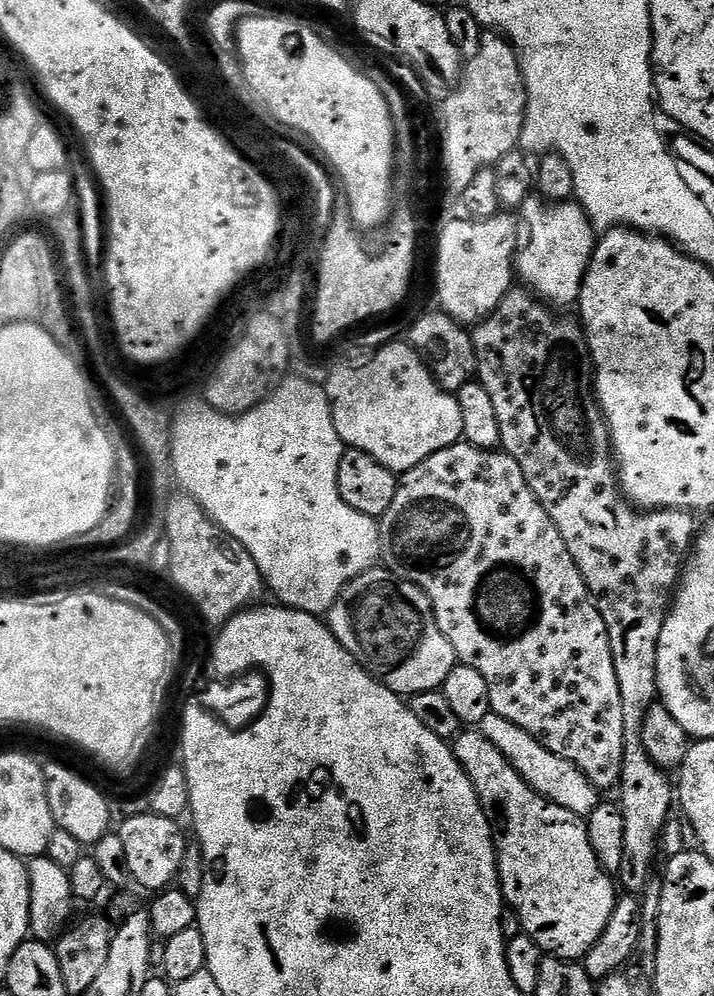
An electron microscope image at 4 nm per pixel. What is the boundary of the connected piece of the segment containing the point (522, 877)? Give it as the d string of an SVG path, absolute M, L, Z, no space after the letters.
M461 731L455 737L454 751L478 794L480 805L492 822L500 885L507 907L516 911L521 929L532 936L545 953L562 960L579 961L587 956L594 942L602 938L602 930L606 930L606 922L610 922L610 914L614 914L618 899L617 881L605 872L590 846L587 823L536 792L484 732Z

